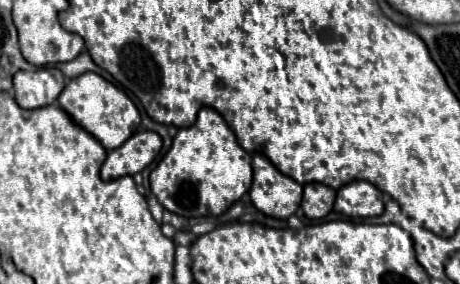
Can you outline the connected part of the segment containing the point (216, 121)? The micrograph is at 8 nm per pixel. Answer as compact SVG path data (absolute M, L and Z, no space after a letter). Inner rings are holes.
M203 107L191 127L179 129L171 149L151 171L151 191L167 211L181 217L221 215L249 191L251 177L251 153L237 143L233 131L213 107Z

